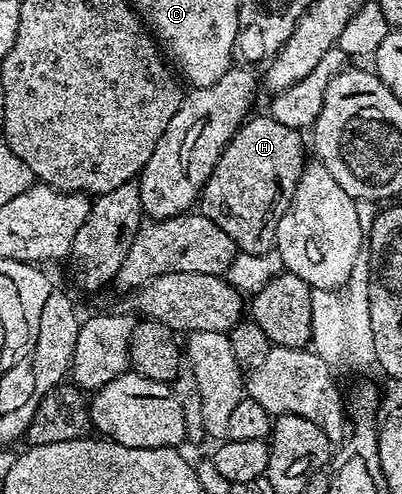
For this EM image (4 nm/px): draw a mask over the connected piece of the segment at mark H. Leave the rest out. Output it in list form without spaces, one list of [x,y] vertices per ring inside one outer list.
[[[270,114],[255,116],[244,121],[244,125],[222,150],[206,186],[200,191],[198,212],[210,218],[210,222],[214,222],[222,234],[230,234],[239,251],[266,254],[276,247],[278,222],[282,222],[282,214],[286,214],[286,210],[292,207],[296,187],[304,173],[306,140],[300,137],[303,136],[301,129],[282,126],[282,122],[274,122]]]

